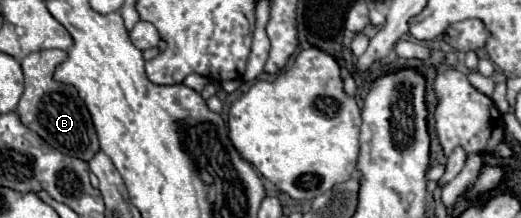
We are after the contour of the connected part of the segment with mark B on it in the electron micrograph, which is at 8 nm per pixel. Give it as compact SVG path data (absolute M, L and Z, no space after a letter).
M42 50L42 52L28 54L20 62L22 70L24 70L26 88L18 102L16 112L20 114L22 124L28 126L30 130L34 130L44 142L48 142L56 150L62 150L64 154L90 162L90 158L94 158L94 154L100 152L98 134L94 130L86 104L78 96L78 90L74 90L74 86L70 86L70 84L54 80L54 70L64 60L66 60L64 50Z

